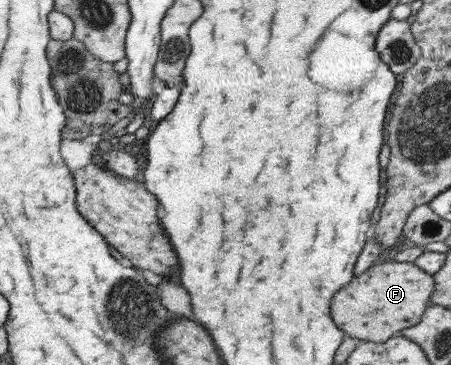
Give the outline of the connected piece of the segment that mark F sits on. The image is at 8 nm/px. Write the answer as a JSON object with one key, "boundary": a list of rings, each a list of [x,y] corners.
{"boundary":[[[382,261],[336,295],[332,317],[336,319],[336,325],[353,338],[382,343],[400,330],[418,323],[420,315],[426,313],[426,303],[434,290],[434,276],[416,267],[415,263]]]}

